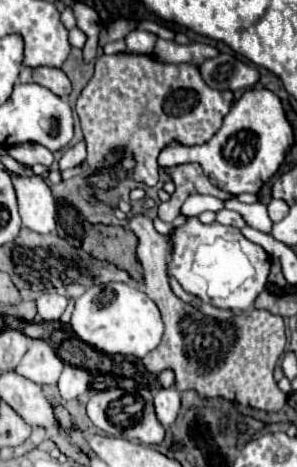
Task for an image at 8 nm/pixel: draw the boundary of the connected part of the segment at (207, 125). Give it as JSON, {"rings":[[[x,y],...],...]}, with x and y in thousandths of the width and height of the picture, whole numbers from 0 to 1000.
{"rings":[[[347,116],[320,133],[320,158],[300,180],[279,188],[273,206],[259,210],[259,248],[273,257],[273,278],[286,287],[293,308],[293,351],[306,364],[354,364],[374,360],[394,343],[360,343],[367,325],[414,321],[448,334],[455,355],[428,377],[455,390],[488,398],[522,398],[535,390],[535,351],[529,334],[549,313],[576,300],[603,300],[609,308],[650,313],[697,304],[737,274],[785,223],[778,193],[717,193],[704,188],[670,150],[650,137],[535,137],[515,120],[461,120],[461,116]]]}

